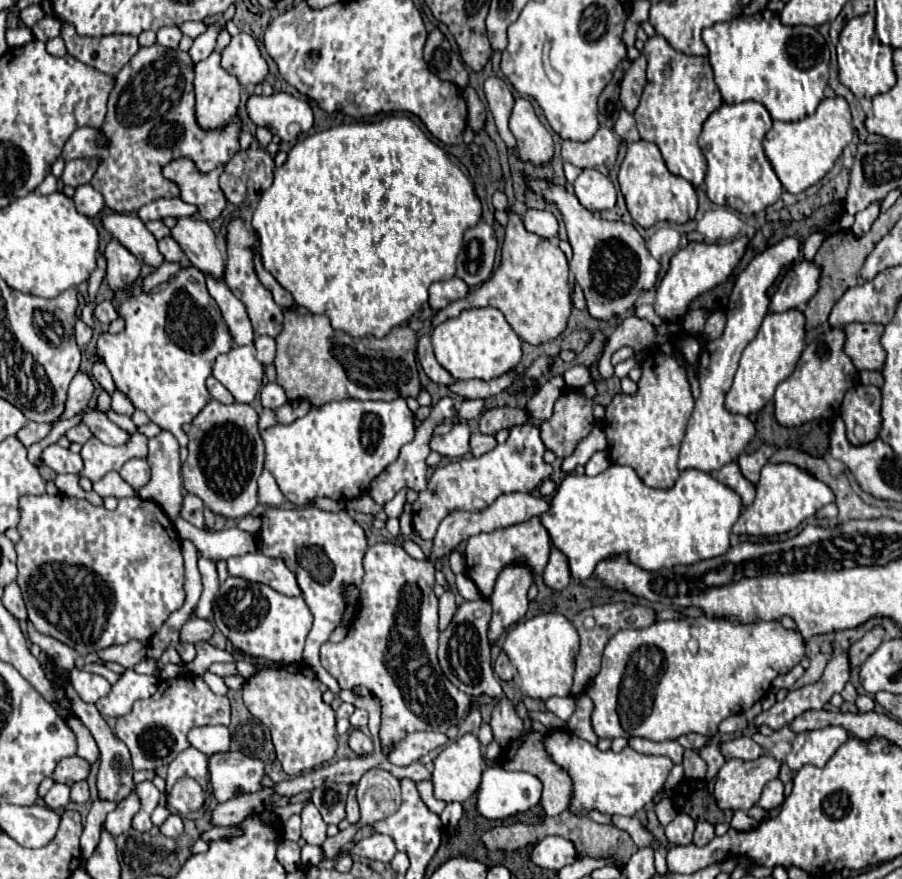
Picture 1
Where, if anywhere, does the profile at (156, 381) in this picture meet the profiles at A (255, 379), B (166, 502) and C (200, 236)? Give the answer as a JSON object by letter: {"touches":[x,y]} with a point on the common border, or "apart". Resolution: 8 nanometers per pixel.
{"A":{"touches":[218,356]},"B":{"touches":[172,434]},"C":{"touches":[197,268]}}

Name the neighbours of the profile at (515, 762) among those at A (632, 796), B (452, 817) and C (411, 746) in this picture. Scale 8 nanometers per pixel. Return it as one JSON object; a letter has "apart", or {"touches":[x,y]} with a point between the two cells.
{"A":{"touches":[562,768]},"B":"apart","C":"apart"}

